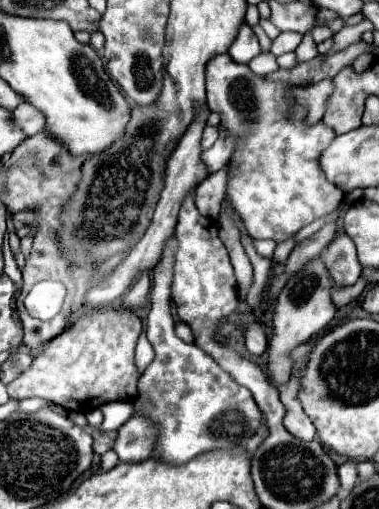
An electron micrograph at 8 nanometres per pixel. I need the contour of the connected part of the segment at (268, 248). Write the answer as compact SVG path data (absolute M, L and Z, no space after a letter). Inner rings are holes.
M251 238L252 243L256 249L256 251L262 256L267 258L272 258L274 250L277 246L275 241L267 239L267 240L256 240Z

